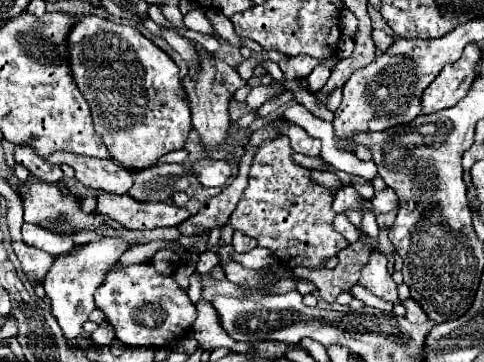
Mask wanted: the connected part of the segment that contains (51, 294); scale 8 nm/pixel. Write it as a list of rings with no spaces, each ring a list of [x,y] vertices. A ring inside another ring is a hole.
[[[102,236],[88,244],[74,244],[72,250],[58,254],[44,278],[44,290],[46,296],[52,302],[52,312],[56,320],[60,322],[60,328],[64,330],[66,338],[72,338],[76,342],[76,336],[82,330],[82,324],[88,320],[88,314],[94,310],[94,292],[104,282],[104,276],[114,268],[118,258],[130,250],[134,244],[124,242],[116,236]]]

